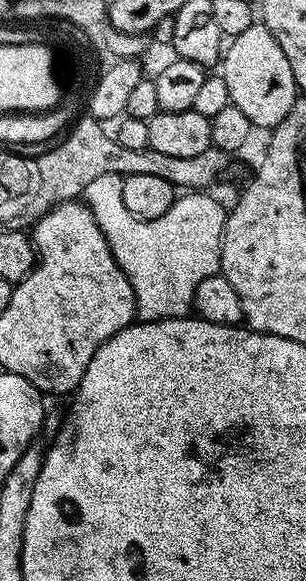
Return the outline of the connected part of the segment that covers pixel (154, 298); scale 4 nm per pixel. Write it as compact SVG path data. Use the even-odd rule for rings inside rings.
M104 174L94 179L86 188L84 203L92 210L120 270L128 278L134 295L134 306L139 321L143 320L181 320L191 315L194 306L196 286L204 278L219 275L222 266L222 235L226 229L227 209L221 208L205 191L190 190L179 195L172 207L160 218L141 220L133 216L124 206L122 177L118 174Z

